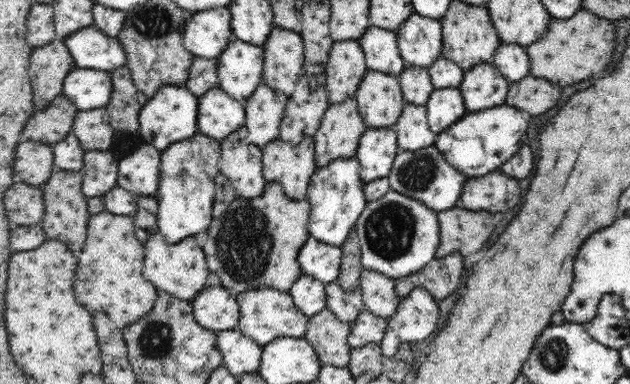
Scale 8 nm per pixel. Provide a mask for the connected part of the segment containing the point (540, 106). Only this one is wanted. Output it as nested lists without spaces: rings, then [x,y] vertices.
[[[528,75],[519,82],[510,83],[505,104],[530,114],[544,114],[556,107],[562,88],[544,78]]]

